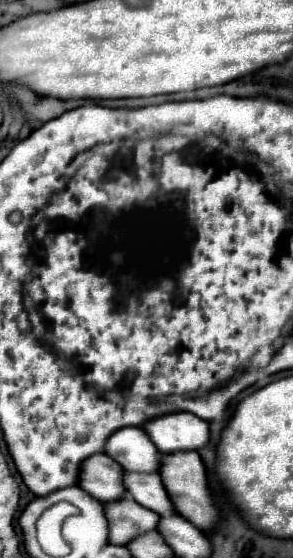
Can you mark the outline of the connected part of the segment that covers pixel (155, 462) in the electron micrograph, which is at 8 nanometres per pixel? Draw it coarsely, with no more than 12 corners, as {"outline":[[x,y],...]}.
{"outline":[[140,427],[118,429],[106,455],[134,473],[158,473],[160,451]]}

